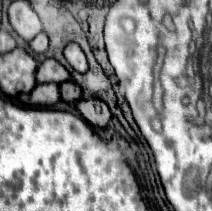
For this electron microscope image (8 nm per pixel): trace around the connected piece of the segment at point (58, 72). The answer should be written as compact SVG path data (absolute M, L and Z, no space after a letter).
M54 58L42 60L38 70L36 70L36 82L40 82L40 84L44 84L44 82L56 82L56 84L60 84L60 82L64 82L68 78L70 78L68 70L60 62L56 62Z

